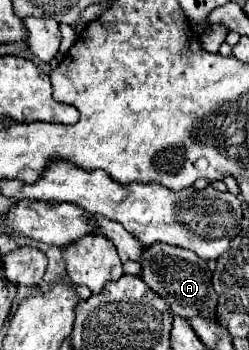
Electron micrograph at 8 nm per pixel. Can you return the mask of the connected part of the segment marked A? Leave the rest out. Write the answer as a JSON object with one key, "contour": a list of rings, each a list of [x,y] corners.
{"contour":[[[152,244],[142,254],[142,278],[152,290],[162,296],[172,314],[180,318],[192,318],[192,316],[204,316],[214,318],[216,310],[216,292],[212,288],[212,272],[206,268],[206,262],[192,254],[190,250],[168,246],[168,244]]]}

